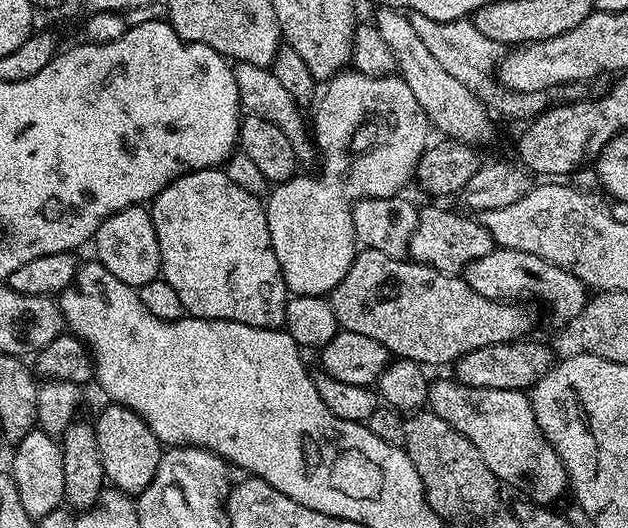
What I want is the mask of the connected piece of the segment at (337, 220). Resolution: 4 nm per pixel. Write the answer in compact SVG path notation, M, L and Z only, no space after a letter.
M346 69L334 75L324 87L321 100L320 95L316 100L317 112L313 119L311 115L311 135L316 150L321 150L321 176L316 179L313 175L298 174L286 183L276 184L264 200L271 249L278 252L284 247L315 246L320 227L348 232L353 225L351 200L354 197L370 199L401 195L404 187L416 176L421 155L430 142L431 124L423 113L423 105L415 101L415 93L407 89L407 81L403 81L400 74L364 75L362 71Z

